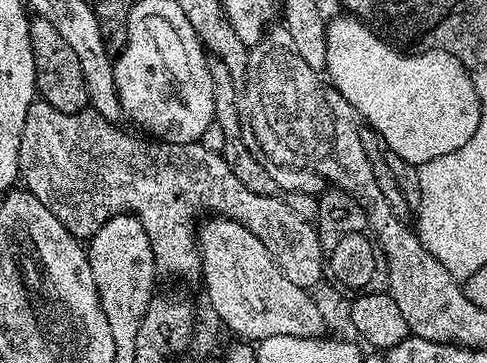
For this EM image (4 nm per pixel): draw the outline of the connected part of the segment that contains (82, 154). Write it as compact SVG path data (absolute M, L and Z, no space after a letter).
M37 100L33 102L30 112L26 112L26 124L22 128L22 144L20 145L20 176L23 189L29 190L74 237L91 240L104 224L119 214L134 214L139 218L142 228L146 228L146 236L150 236L150 244L154 252L156 269L164 274L197 273L198 266L192 262L168 262L168 246L176 254L193 253L194 226L192 230L192 213L195 210L209 210L207 213L222 218L234 218L238 224L250 228L262 244L266 244L266 252L282 268L292 283L305 288L313 288L325 277L324 253L320 247L320 235L309 219L295 214L284 202L283 197L271 194L250 192L238 176L226 164L223 153L207 150L200 142L174 144L152 140L149 146L123 134L117 125L103 118L97 110L85 108L76 114L67 114L54 108L49 102Z

